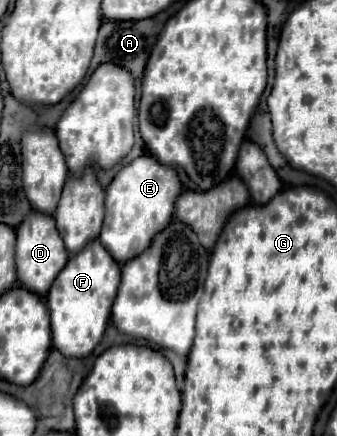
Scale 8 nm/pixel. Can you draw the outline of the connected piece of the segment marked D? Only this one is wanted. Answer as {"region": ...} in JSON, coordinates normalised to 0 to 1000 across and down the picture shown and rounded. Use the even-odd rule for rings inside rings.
{"region":[[[95,484],[59,521],[47,521],[53,557],[47,557],[47,612],[53,612],[53,654],[77,658],[83,667],[101,667],[107,677],[136,677],[148,667],[160,640],[196,612],[202,603],[202,576],[184,557],[184,544],[172,539],[160,498],[125,493],[113,484]]]}

